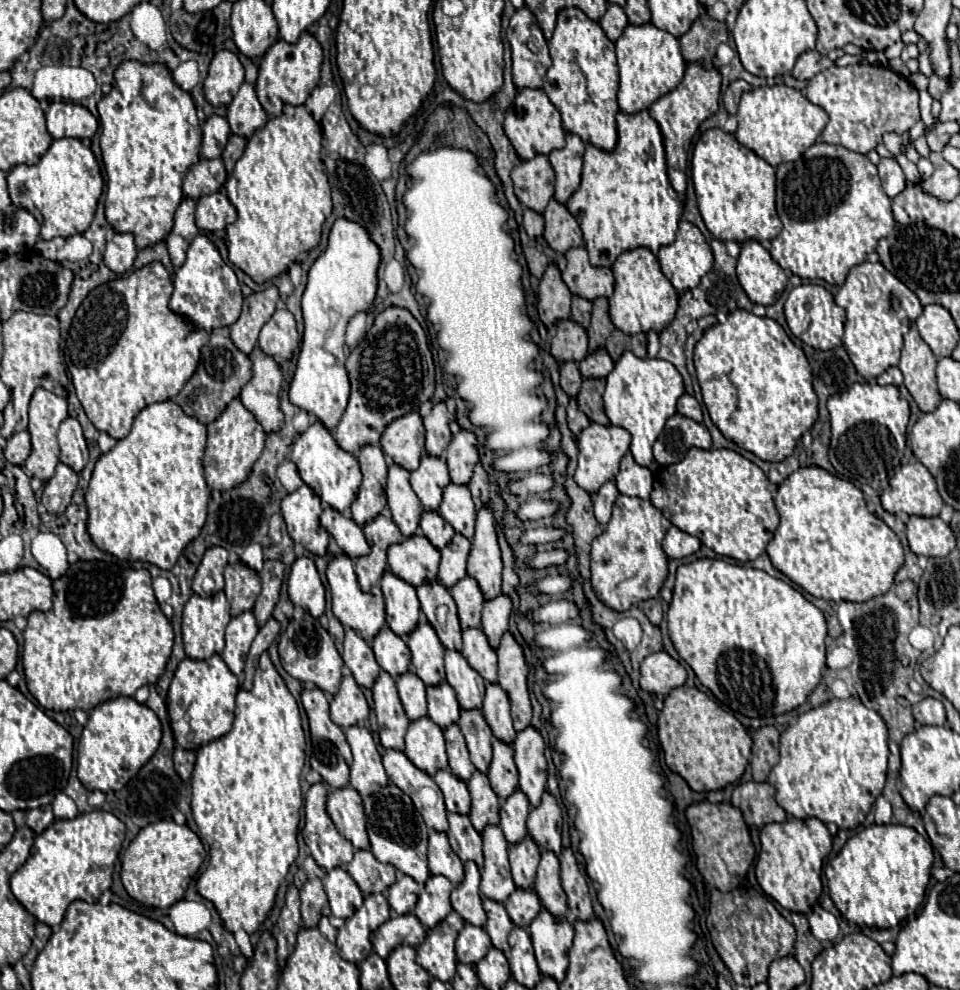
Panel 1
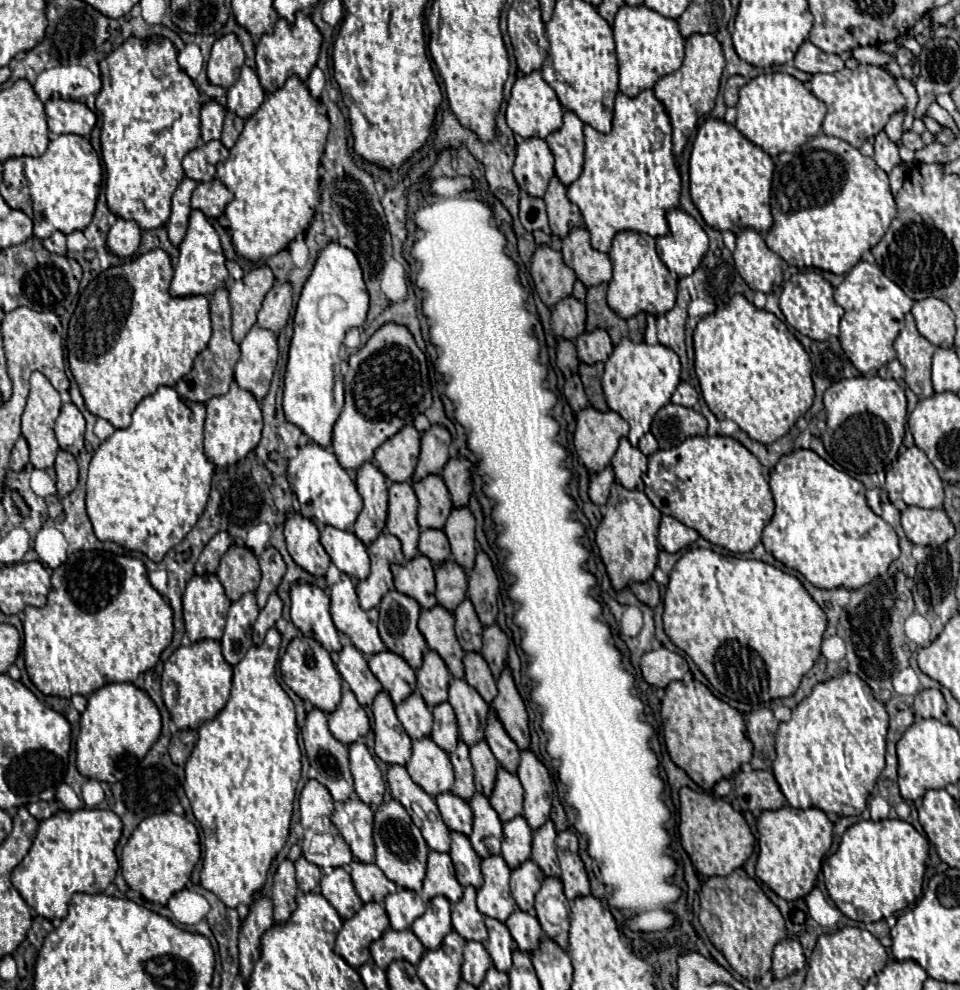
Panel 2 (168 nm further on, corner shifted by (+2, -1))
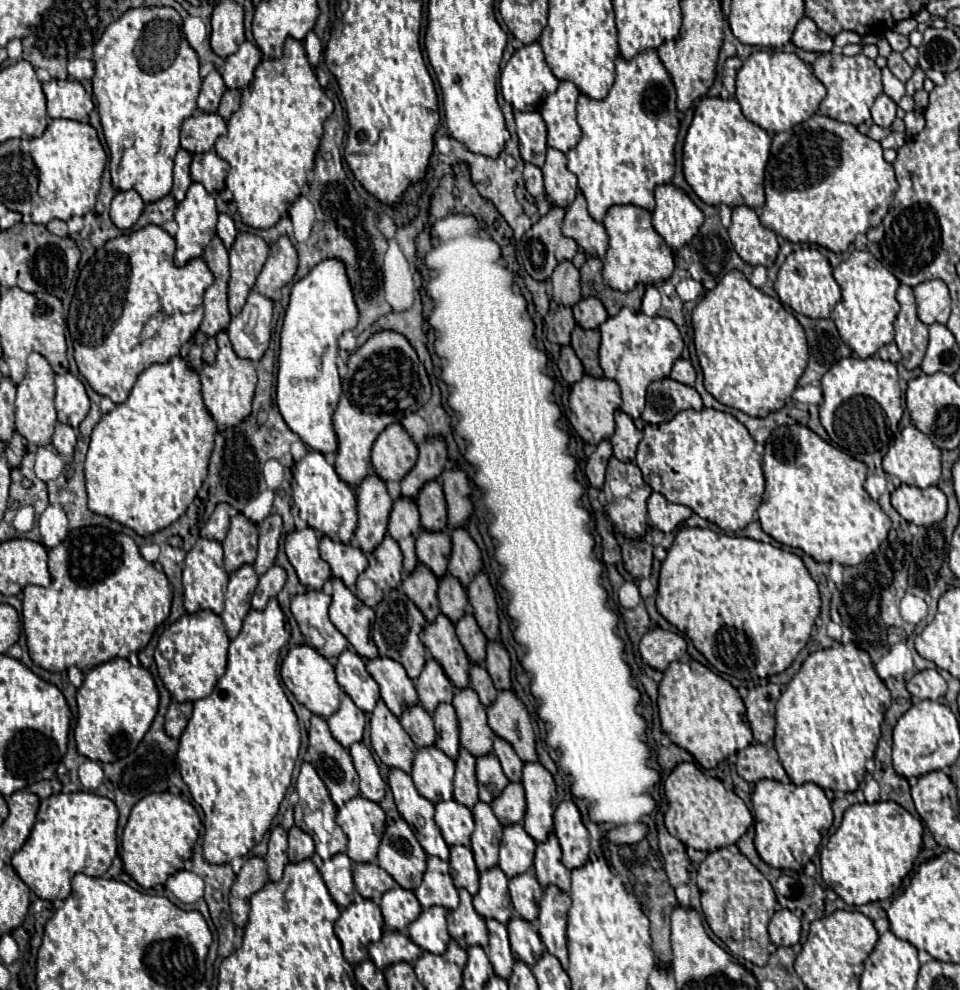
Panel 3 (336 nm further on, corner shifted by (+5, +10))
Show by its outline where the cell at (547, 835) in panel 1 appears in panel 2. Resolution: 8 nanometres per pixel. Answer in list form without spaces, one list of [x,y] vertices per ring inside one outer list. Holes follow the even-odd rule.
[[[548,821],[538,831],[534,831],[532,841],[532,861],[542,869],[546,877],[560,877],[558,857],[556,857],[556,829],[554,823]]]

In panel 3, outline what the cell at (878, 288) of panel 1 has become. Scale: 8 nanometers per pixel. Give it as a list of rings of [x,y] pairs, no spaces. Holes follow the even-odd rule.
[[[853,250],[851,256],[833,270],[833,278],[841,286],[843,294],[831,316],[839,330],[839,336],[859,358],[869,358],[877,354],[877,350],[893,342],[895,336],[893,320],[899,312],[895,292],[899,288],[899,280],[871,252],[861,250]]]

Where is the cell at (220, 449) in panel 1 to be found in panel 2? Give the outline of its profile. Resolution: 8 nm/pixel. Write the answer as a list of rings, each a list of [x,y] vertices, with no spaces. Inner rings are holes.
[[[232,381],[230,391],[226,395],[212,397],[206,401],[206,429],[204,429],[204,451],[210,457],[210,461],[216,467],[228,467],[242,457],[250,453],[252,447],[260,441],[262,435],[262,413],[260,413],[260,403],[256,397],[240,389],[236,381]]]

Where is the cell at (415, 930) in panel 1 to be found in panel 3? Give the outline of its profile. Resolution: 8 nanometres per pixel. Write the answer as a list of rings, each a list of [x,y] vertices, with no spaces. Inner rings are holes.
[[[385,930],[377,944],[369,944],[369,956],[383,970],[395,962],[415,962],[421,956],[421,948],[409,936],[397,930]]]

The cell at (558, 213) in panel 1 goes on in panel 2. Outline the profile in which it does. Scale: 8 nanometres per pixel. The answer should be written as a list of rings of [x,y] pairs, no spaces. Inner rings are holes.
[[[554,175],[550,179],[550,185],[544,195],[544,203],[548,209],[548,219],[550,219],[550,229],[556,233],[560,239],[572,231],[578,221],[582,219],[580,209],[566,197],[566,187],[560,183],[560,179]]]

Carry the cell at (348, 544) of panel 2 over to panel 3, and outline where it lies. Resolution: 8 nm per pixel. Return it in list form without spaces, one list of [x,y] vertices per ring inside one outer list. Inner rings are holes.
[[[323,536],[319,542],[321,558],[329,562],[333,576],[341,578],[349,588],[355,586],[357,576],[367,568],[367,558],[361,548],[345,542],[335,542],[329,536]]]

